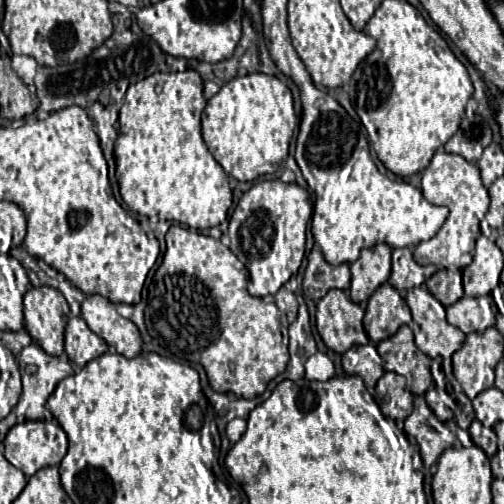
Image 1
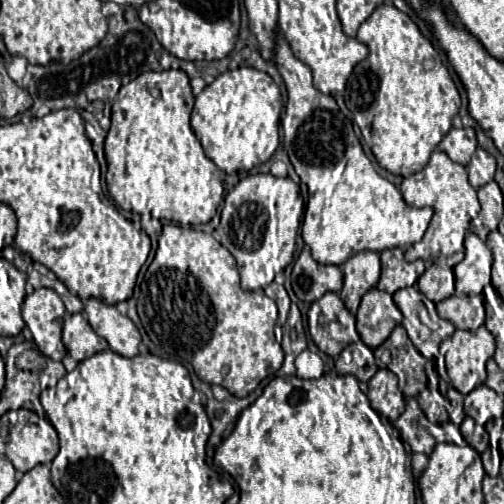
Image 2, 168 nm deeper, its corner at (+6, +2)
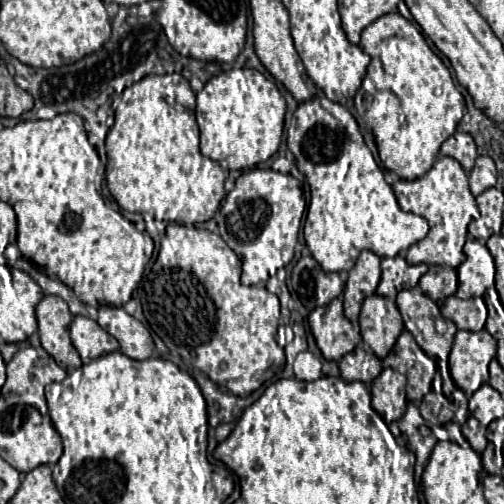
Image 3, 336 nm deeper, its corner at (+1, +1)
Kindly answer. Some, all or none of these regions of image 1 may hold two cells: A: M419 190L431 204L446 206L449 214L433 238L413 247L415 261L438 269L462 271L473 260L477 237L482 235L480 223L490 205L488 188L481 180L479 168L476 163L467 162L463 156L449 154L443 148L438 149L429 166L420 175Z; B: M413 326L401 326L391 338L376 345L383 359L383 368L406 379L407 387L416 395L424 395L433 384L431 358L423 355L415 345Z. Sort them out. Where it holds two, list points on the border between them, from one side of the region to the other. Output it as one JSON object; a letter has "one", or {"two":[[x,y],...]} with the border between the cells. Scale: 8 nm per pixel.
{"A":"one","B":"one"}

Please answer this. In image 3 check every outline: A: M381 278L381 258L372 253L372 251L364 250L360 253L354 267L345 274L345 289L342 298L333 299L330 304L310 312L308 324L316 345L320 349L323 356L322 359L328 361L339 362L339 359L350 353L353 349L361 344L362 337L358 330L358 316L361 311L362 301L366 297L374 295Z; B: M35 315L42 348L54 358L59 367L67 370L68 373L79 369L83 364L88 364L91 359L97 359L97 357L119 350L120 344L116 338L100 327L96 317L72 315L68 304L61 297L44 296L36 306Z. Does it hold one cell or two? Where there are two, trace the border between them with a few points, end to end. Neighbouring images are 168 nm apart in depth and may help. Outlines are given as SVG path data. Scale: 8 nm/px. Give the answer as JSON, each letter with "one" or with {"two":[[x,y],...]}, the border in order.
{"A":{"two":[[342,298],[343,314],[357,327]]},"B":{"two":[[74,316],[68,331],[71,343],[77,350],[82,364]]}}

